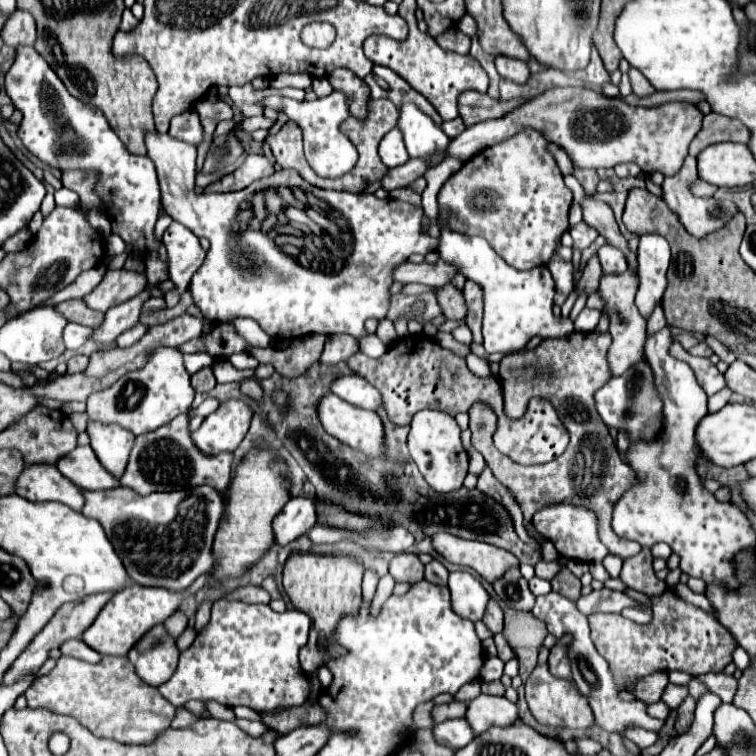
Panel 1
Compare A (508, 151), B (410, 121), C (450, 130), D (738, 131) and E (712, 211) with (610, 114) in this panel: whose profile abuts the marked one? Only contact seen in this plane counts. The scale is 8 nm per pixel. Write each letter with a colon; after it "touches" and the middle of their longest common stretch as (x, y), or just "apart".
A: touches (509, 138)
B: touches (448, 145)
C: touches (460, 133)
D: touches (694, 135)
E: touches (679, 170)

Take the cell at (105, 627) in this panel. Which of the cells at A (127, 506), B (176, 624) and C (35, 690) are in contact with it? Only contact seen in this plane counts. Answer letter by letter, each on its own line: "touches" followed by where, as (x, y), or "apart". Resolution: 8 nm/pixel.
A: touches (169, 588)
B: touches (170, 615)
C: touches (115, 655)

